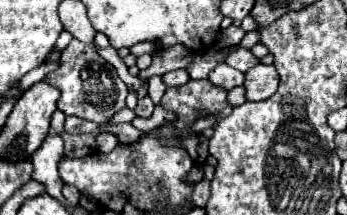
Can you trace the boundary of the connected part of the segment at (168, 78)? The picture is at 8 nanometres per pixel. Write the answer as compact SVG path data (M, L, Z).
M185 68L163 74L163 84L165 84L166 87L183 86L183 84L187 84L189 80L191 80L191 76L189 76L189 72L187 72Z

